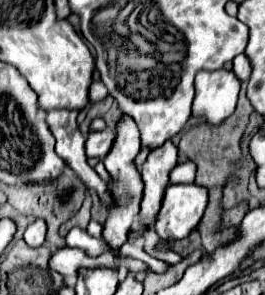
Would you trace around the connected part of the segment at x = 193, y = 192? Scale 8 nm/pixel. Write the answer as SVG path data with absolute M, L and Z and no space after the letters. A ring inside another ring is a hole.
M169 185L155 221L157 235L167 241L189 237L199 225L207 203L209 195L203 185Z

